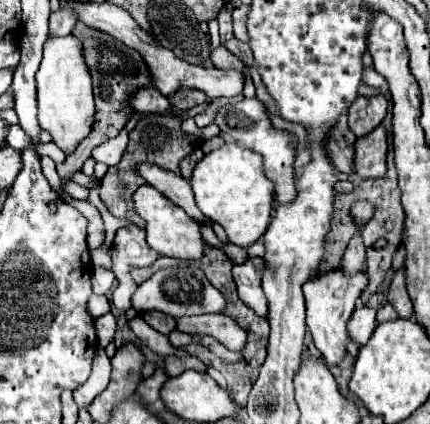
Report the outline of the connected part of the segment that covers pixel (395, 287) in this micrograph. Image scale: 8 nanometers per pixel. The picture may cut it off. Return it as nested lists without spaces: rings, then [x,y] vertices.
[[[404,267],[394,271],[392,283],[390,283],[390,291],[388,291],[388,301],[394,305],[394,309],[398,311],[400,317],[412,317],[414,309],[412,309],[412,301],[410,295],[406,291],[406,271]]]

